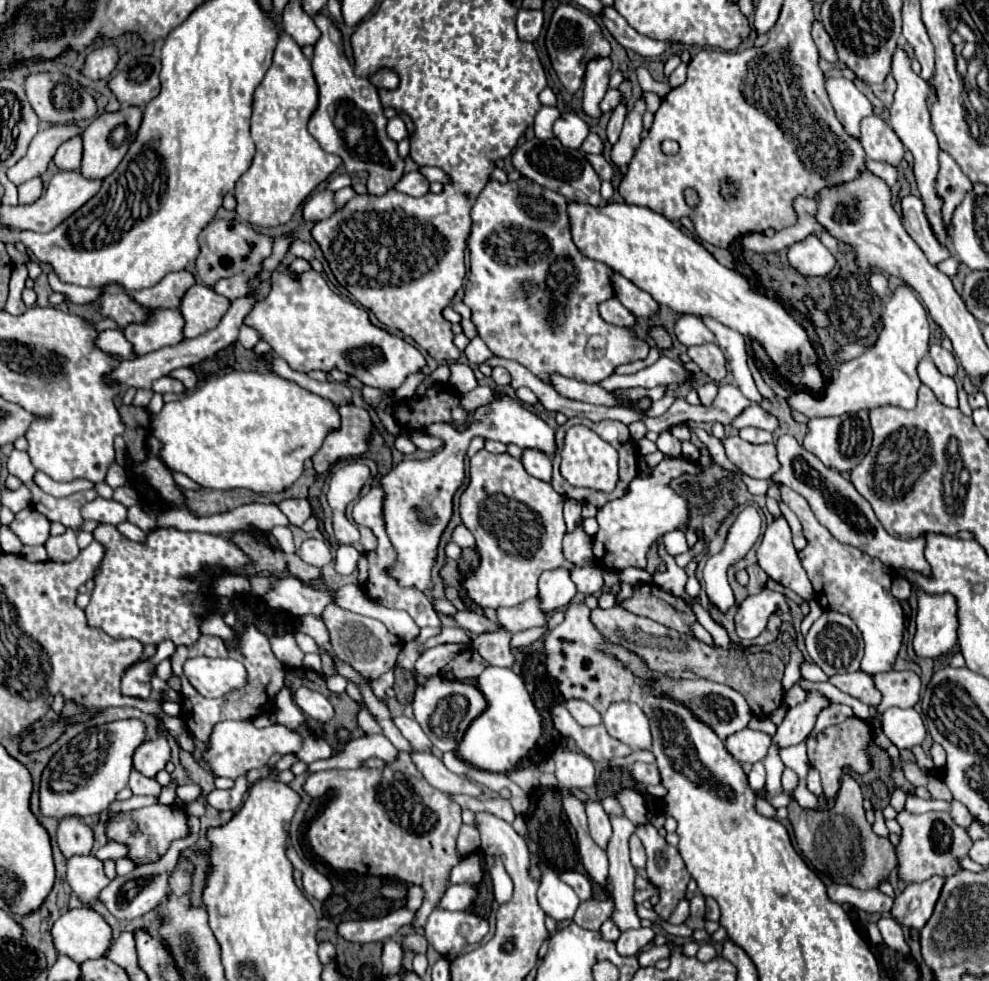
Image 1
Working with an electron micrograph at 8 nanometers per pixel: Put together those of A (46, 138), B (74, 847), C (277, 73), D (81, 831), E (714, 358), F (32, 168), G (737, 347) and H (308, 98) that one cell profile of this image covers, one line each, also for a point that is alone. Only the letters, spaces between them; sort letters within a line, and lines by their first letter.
A F
B D
C H
E
G

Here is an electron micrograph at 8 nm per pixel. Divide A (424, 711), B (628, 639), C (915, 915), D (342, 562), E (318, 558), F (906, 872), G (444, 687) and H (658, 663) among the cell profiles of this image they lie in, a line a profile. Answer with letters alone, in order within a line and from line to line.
A G
B H
C
D
E
F

